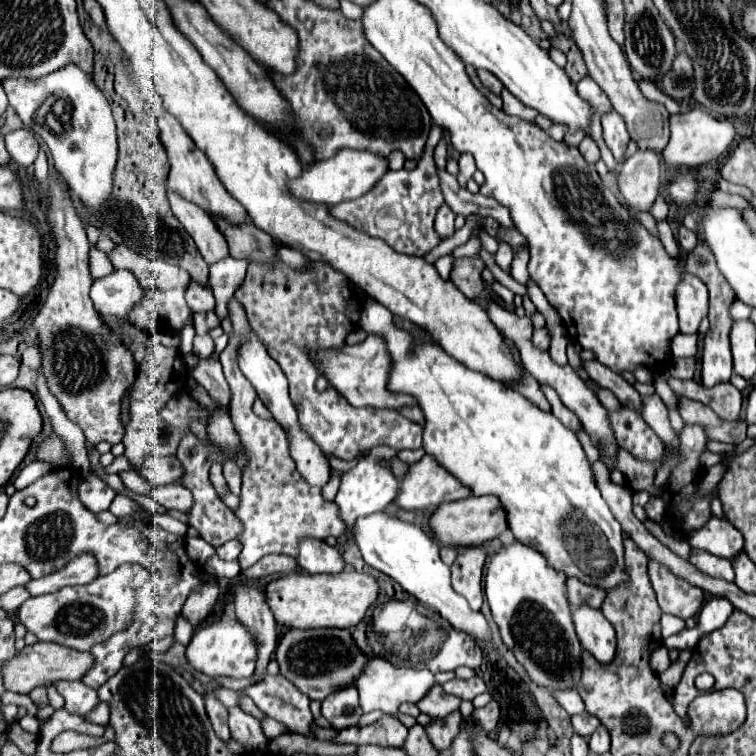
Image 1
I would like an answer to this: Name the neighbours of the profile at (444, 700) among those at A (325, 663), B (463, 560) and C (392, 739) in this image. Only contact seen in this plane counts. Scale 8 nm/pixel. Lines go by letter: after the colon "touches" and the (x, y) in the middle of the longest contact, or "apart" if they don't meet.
A: apart
B: apart
C: apart

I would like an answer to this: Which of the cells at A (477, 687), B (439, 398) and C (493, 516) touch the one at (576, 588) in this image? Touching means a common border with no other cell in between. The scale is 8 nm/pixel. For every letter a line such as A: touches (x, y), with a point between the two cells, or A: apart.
A: apart
B: touches (588, 583)
C: apart

